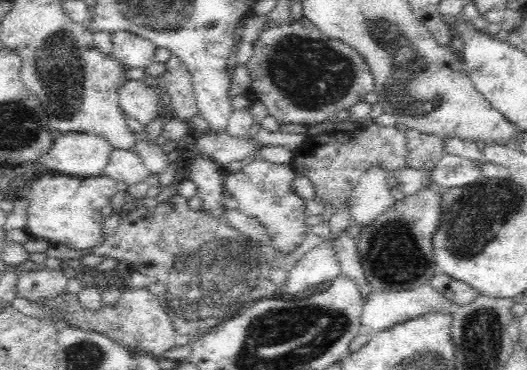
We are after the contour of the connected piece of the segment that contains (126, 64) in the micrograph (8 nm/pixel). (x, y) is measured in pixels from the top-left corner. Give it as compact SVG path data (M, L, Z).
M128 31L112 32L112 53L124 69L147 68L155 62L157 47L148 39Z

